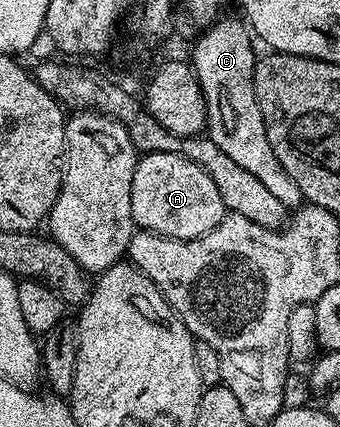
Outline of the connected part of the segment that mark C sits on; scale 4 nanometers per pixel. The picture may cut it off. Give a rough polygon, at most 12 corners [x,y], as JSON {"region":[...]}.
{"region":[[244,19],[202,31],[189,65],[206,133],[281,204],[304,201],[255,99]]}

